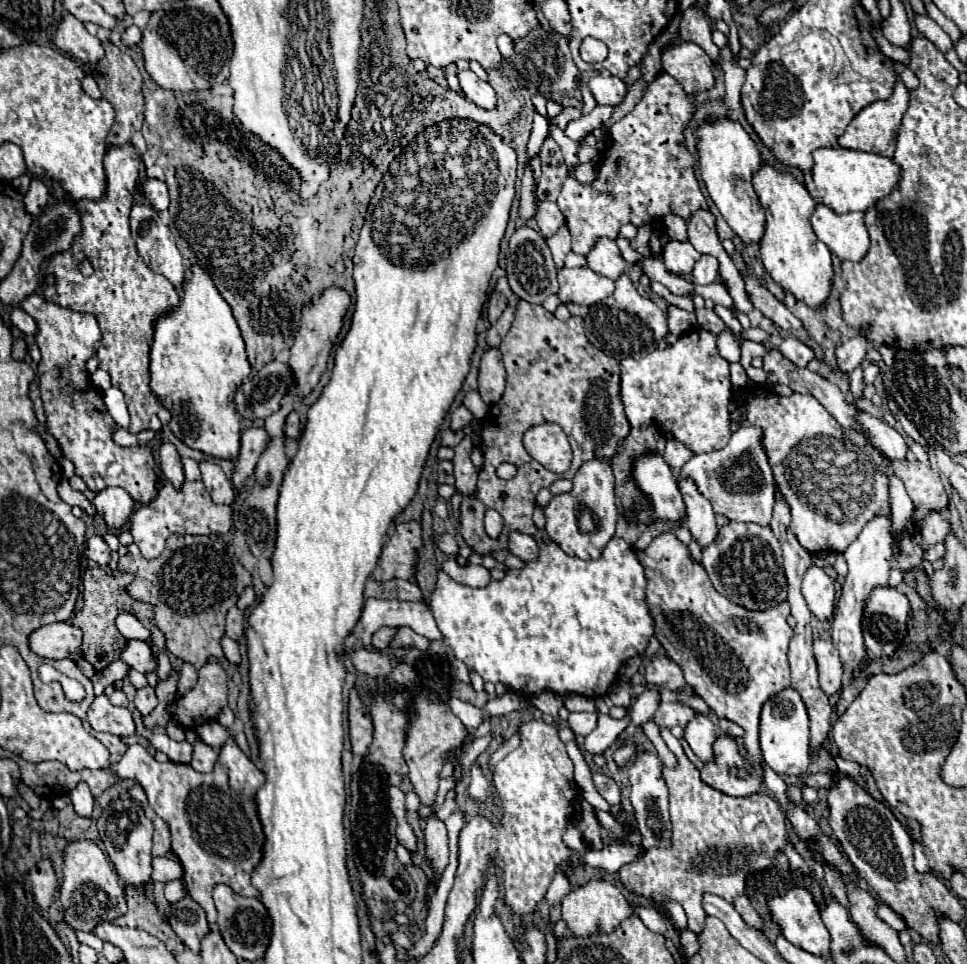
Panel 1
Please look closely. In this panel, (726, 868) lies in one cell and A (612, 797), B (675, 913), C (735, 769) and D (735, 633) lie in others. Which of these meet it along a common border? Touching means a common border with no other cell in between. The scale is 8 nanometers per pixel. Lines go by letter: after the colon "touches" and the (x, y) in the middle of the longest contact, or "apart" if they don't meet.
A: apart
B: touches (681, 907)
C: touches (722, 791)
D: touches (777, 801)

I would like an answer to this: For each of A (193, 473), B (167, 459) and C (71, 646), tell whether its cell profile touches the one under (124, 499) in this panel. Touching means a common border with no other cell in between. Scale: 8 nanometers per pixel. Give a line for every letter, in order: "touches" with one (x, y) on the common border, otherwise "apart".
A: apart
B: apart
C: apart

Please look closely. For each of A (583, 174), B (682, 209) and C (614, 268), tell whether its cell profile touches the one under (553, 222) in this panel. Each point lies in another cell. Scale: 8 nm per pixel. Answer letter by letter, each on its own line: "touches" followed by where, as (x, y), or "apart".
A: apart
B: touches (561, 211)
C: apart

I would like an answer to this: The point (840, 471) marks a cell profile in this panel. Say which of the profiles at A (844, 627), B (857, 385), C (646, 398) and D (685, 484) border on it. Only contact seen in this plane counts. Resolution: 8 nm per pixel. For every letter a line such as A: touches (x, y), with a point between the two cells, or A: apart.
A: touches (863, 526)
B: apart
C: touches (729, 420)
D: apart

